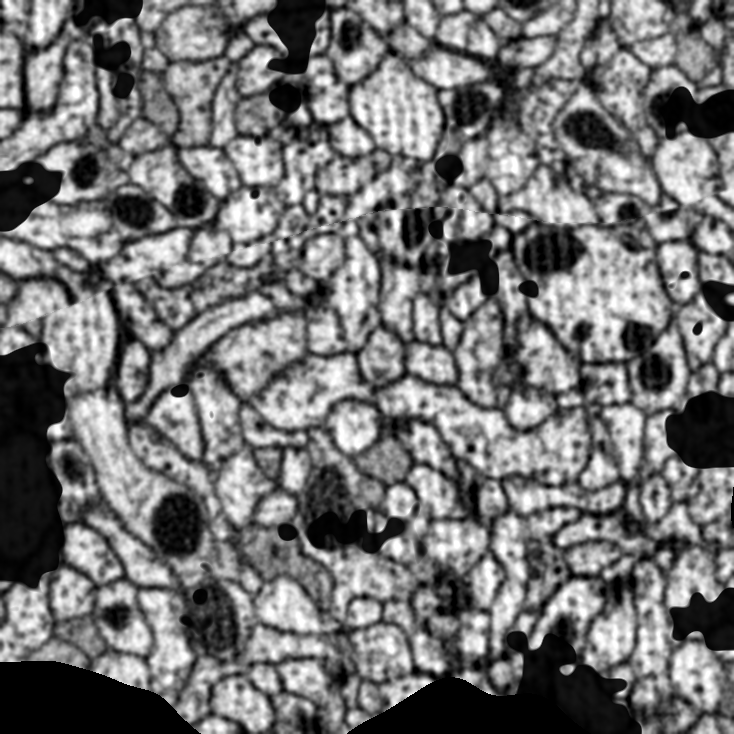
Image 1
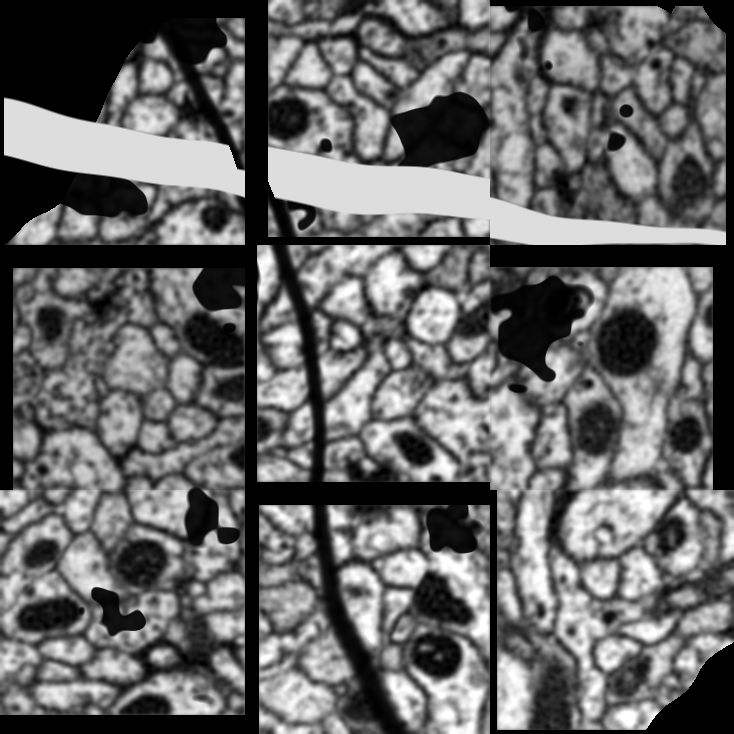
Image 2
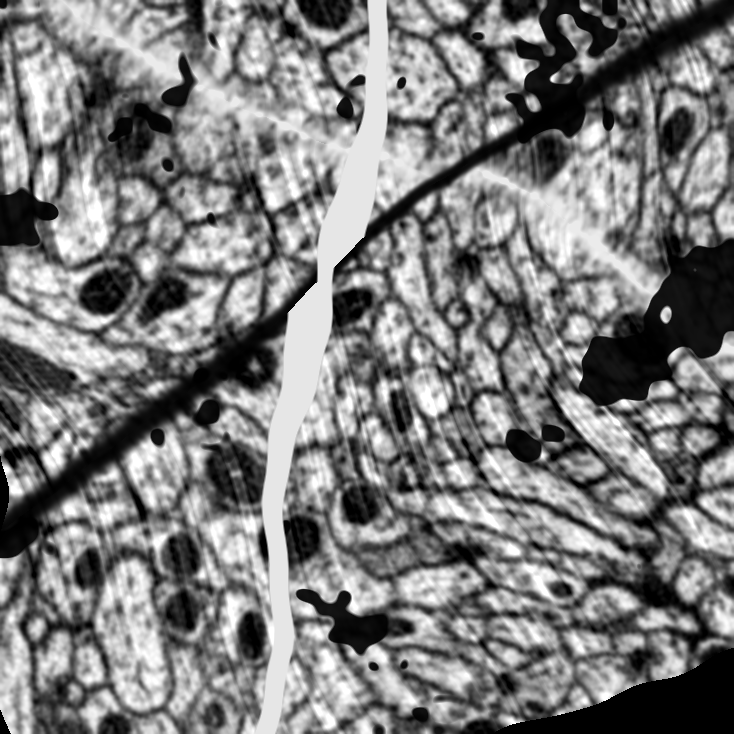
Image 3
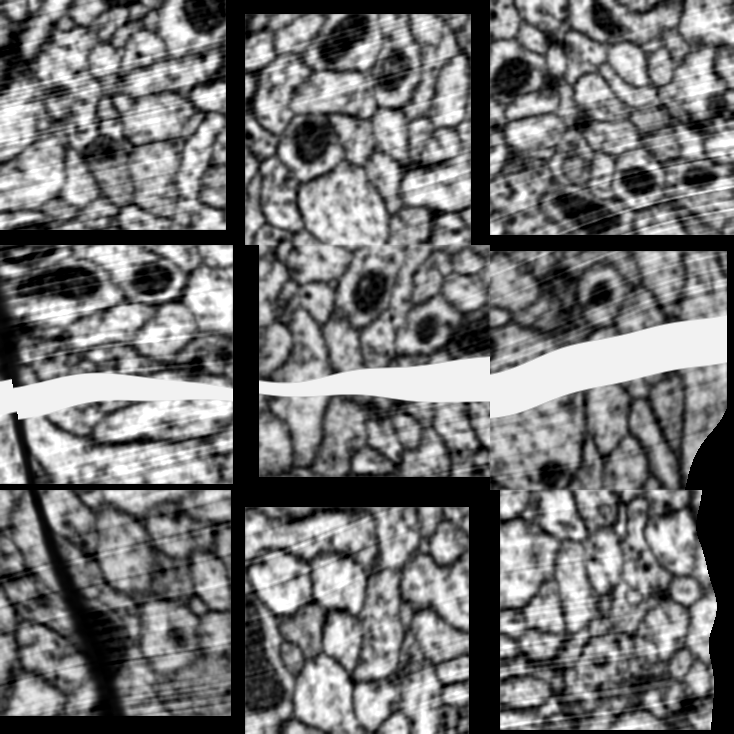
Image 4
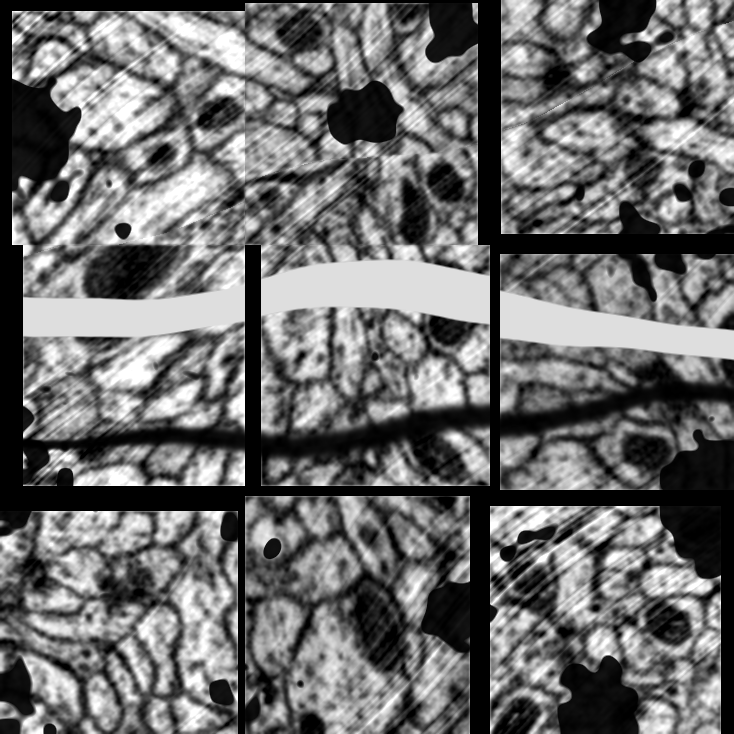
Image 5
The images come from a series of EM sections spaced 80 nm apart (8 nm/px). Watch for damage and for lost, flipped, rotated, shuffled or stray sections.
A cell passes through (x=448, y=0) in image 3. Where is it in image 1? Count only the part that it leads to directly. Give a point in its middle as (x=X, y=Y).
(x=422, y=15)

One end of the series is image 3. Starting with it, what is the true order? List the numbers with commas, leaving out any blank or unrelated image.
3, 2, 4, 5, 1

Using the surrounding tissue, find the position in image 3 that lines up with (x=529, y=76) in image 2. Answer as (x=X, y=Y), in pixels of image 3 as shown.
(x=617, y=573)

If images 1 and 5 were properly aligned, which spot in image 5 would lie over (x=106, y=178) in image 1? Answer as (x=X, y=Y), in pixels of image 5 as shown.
(x=441, y=206)

